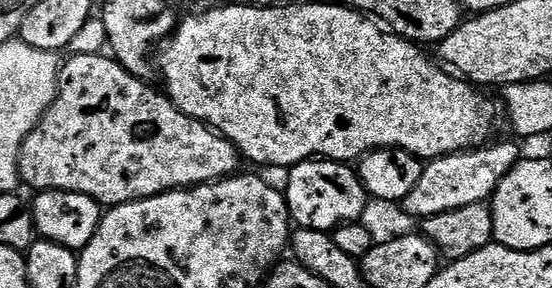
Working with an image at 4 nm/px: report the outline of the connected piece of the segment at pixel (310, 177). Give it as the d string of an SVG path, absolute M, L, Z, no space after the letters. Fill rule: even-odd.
M307 160L289 167L284 185L286 203L293 225L298 228L333 231L343 222L356 222L363 216L368 195L358 178L357 169L345 162Z

